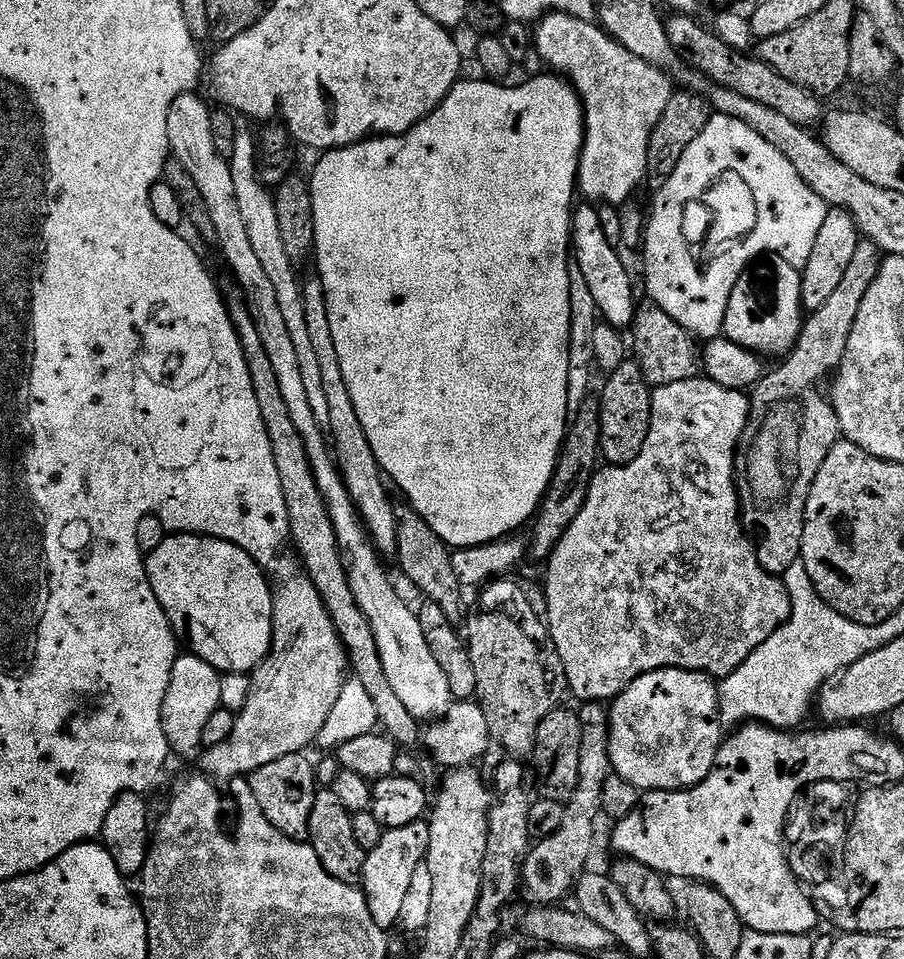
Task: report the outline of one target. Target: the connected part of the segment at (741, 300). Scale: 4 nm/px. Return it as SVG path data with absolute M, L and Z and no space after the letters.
M779 258L761 259L753 263L750 270L745 270L726 306L723 330L726 339L764 358L787 357L795 348L805 322L805 317L800 316L800 312L805 311L800 273L801 269Z

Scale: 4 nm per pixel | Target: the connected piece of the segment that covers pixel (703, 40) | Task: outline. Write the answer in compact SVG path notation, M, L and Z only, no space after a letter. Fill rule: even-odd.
M672 14L664 20L664 29L670 40L670 46L683 58L684 63L701 72L713 84L724 86L754 102L762 102L762 106L770 106L770 110L778 110L785 118L790 118L800 128L811 129L812 124L819 125L825 115L821 97L808 92L802 86L794 86L782 74L778 74L770 66L766 66L759 58L743 51L728 48L726 42L719 39L711 27L703 28L695 16Z

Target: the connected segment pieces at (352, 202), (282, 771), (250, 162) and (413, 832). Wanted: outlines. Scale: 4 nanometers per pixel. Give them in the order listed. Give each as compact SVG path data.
M544 74L544 75L548 75L548 76L536 76L536 77L534 77L534 78L533 78L533 80L528 80L528 81L526 81L526 82L525 82L525 84L520 84L520 85L518 85L518 86L517 86L517 88L504 88L504 87L508 87L508 86L505 86L505 85L504 85L504 84L503 84L503 83L500 83L500 82L493 82L493 81L491 81L491 80L489 80L489 79L487 79L487 78L479 78L479 79L480 79L480 80L467 80L467 78L464 78L464 79L461 79L461 80L460 80L460 81L459 81L459 82L457 82L457 83L456 83L456 84L455 84L455 85L454 85L454 86L453 86L453 88L452 88L452 89L451 89L451 90L450 90L450 94L449 94L449 95L448 95L448 97L447 97L447 98L445 98L445 100L443 100L443 101L442 101L442 103L440 103L440 105L438 105L438 106L437 106L437 107L436 107L436 108L435 108L435 110L434 110L434 111L433 111L433 112L431 112L431 114L430 114L430 115L428 115L428 116L427 116L427 118L425 118L425 119L424 119L424 120L422 120L422 121L420 121L420 123L419 123L419 124L415 124L415 126L414 126L414 127L413 127L413 128L412 128L412 129L411 129L411 130L409 130L409 132L405 132L405 133L404 133L404 135L402 135L402 136L382 136L382 137L379 137L379 138L369 138L369 139L366 139L366 140L362 140L362 141L360 141L360 143L359 143L359 144L352 144L352 145L350 145L350 147L348 147L348 148L333 148L333 149L331 149L331 150L328 150L328 151L325 151L325 152L324 152L324 153L323 153L323 155L321 155L321 156L324 156L324 157L322 157L322 158L321 158L321 160L320 160L320 161L318 161L318 162L317 162L317 164L316 164L316 169L314 169L314 170L313 170L313 172L312 172L312 176L311 176L311 175L310 175L310 187L311 187L311 189L312 189L312 201L313 201L313 202L314 202L314 234L315 234L315 235L316 235L316 247L315 247L315 249L314 249L314 261L315 261L315 260L316 260L316 268L317 268L317 270L318 270L318 271L320 271L320 273L318 273L318 279L319 279L319 282L320 282L320 284L321 284L321 286L322 286L322 287L323 287L323 288L324 288L324 301L325 301L325 302L326 302L326 310L327 310L327 311L328 311L328 317L329 317L329 318L330 318L330 334L334 334L334 350L336 350L336 351L337 351L337 352L338 352L338 366L342 366L342 378L343 378L343 379L344 379L344 381L345 381L345 382L346 382L346 386L347 386L347 387L348 387L348 389L349 389L349 390L350 390L350 398L351 398L351 399L352 399L352 401L353 401L353 402L354 402L354 410L355 410L355 411L356 411L356 413L357 413L357 414L358 414L358 422L362 422L362 430L364 430L364 431L365 431L365 432L366 432L366 438L367 438L367 439L368 439L368 441L369 441L369 442L370 442L370 446L371 446L371 447L372 447L372 449L373 449L373 450L374 450L374 454L375 454L375 455L376 455L376 457L377 457L377 458L378 458L378 462L379 462L379 463L380 463L380 466L381 466L381 469L382 469L382 471L383 471L383 473L384 473L384 475L385 475L385 477L387 477L387 479L388 479L388 480L389 480L389 481L391 481L391 483L392 483L392 480L393 480L393 482L394 482L394 483L396 483L396 484L397 484L397 486L398 486L398 487L400 487L400 488L401 488L401 490L402 490L402 491L404 491L404 496L405 496L405 498L406 498L406 499L408 499L408 500L405 500L405 501L407 501L407 503L408 503L408 504L409 504L409 505L410 505L410 506L411 506L411 507L412 507L412 509L413 509L413 510L415 510L415 511L416 511L416 513L417 513L417 514L418 514L418 515L420 515L420 516L423 516L423 517L424 517L424 521L425 521L425 522L426 522L426 523L428 523L428 525L430 525L430 526L431 526L431 528L432 528L432 529L433 529L433 530L434 530L434 534L438 534L438 538L442 538L442 539L443 539L443 540L444 540L444 543L445 543L445 544L447 544L447 545L449 545L449 546L451 546L451 547L452 547L452 548L453 548L453 549L457 549L457 548L473 548L473 547L474 547L474 546L478 546L478 545L479 545L479 544L491 544L491 543L492 543L492 541L494 541L494 540L502 540L502 539L505 539L505 538L508 538L508 537L511 537L511 536L512 536L512 535L513 535L513 533L515 533L515 532L512 532L512 531L514 531L514 530L515 530L515 528L520 528L520 527L522 527L522 526L523 526L523 524L524 524L524 523L526 523L526 524L525 524L525 525L527 525L527 524L528 524L528 523L529 523L529 521L531 521L531 520L532 520L532 519L533 519L533 517L535 517L535 516L536 516L536 515L537 515L537 513L539 513L539 511L540 511L540 509L541 509L541 507L542 507L542 505L543 505L543 503L544 503L544 501L545 501L545 499L546 499L546 497L547 497L547 495L548 495L548 490L549 490L549 488L551 488L551 486L552 486L552 476L553 476L553 475L554 475L554 473L555 473L555 472L556 472L556 463L557 463L557 462L558 462L558 458L559 458L559 457L560 457L560 448L561 448L561 446L563 446L563 445L564 445L564 438L565 438L565 436L567 436L567 434L568 434L568 428L569 428L569 425L570 425L570 409L569 409L569 407L568 407L568 379L569 379L569 378L570 378L570 270L569 270L569 269L568 269L568 266L569 266L569 263L570 263L570 245L571 245L571 242L572 242L572 218L573 218L573 211L574 211L574 203L573 203L573 204L572 204L572 195L573 195L573 196L574 196L574 197L575 197L575 196L576 196L576 195L577 195L577 192L578 192L578 185L577 185L577 183L576 183L576 175L577 175L577 174L578 174L578 170L579 170L579 169L580 169L580 151L582 151L582 150L583 150L583 148L584 148L584 104L583 104L583 102L582 102L582 101L580 101L580 96L579 96L579 94L578 94L578 93L576 93L576 89L575 89L575 88L573 88L573 87L572 87L572 85L571 85L571 83L569 83L569 81L568 81L568 80L567 80L567 79L564 79L564 78L561 78L561 77L560 77L560 76L559 76L559 75L556 75L556 74Z
M298 752L286 754L286 758L278 758L278 762L270 762L270 766L262 766L250 776L252 793L254 798L258 798L258 806L262 806L262 814L291 840L304 840L308 836L310 810L314 810L318 791L316 769L313 761L306 757Z
M244 130L237 131L234 138L234 158L228 161L230 178L234 178L234 198L238 198L238 210L242 213L242 223L246 225L246 235L250 237L252 249L265 274L270 277L270 282L274 285L278 307L282 319L286 321L286 330L290 334L298 358L298 367L302 374L302 383L307 398L310 401L310 410L314 410L314 418L324 426L327 425L330 418L330 409L326 402L318 358L310 339L310 330L306 327L302 280L296 277L297 265L290 258L290 254L286 254L286 245L282 243L282 233L278 226L278 210L274 210L276 197L260 178L260 170L256 162L257 143L255 135L251 136Z
M421 819L412 825L384 830L378 846L366 852L362 891L370 906L370 918L374 918L380 928L392 930L392 927L395 929L399 925L402 902L406 902L410 882L414 882L414 870L418 870L418 866L427 861L429 846L430 830Z

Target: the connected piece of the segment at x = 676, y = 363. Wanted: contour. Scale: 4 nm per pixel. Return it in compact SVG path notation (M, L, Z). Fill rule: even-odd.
M644 302L637 307L630 333L631 355L642 370L644 381L652 388L694 380L701 375L702 352L698 347L697 337L678 326L678 322L674 322L674 318L670 318L670 314L666 314L666 310L662 310L657 304Z

